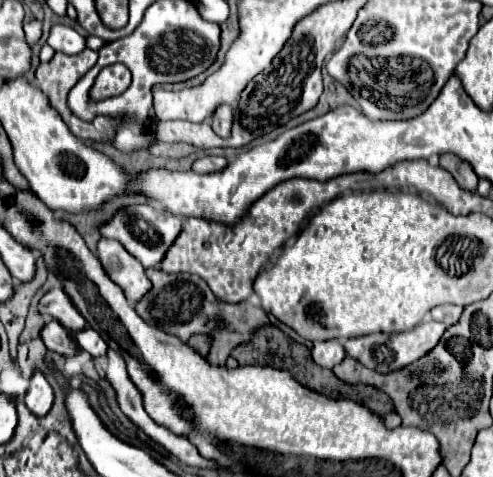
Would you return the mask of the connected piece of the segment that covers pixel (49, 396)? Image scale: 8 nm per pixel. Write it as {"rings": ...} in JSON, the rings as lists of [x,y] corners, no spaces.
{"rings":[[[34,370],[24,402],[30,408],[30,412],[36,416],[46,416],[50,412],[52,402],[54,402],[54,390],[48,384],[42,370]]]}

